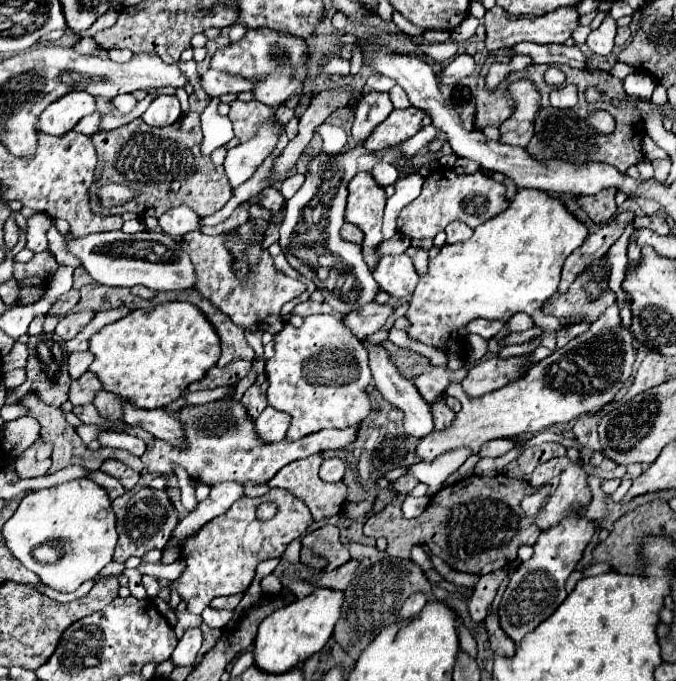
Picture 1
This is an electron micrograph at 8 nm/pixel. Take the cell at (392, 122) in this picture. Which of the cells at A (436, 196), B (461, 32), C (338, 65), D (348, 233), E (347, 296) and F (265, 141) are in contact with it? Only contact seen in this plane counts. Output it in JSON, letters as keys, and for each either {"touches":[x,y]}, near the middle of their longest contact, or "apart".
{"A":"apart","B":"apart","C":"apart","D":"apart","E":{"touches":[398,143]},"F":"apart"}

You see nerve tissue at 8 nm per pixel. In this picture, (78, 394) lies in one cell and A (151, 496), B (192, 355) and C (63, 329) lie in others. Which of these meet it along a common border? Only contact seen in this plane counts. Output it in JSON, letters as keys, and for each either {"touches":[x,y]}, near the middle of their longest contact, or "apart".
{"A":"apart","B":{"touches":[97,378]},"C":"apart"}

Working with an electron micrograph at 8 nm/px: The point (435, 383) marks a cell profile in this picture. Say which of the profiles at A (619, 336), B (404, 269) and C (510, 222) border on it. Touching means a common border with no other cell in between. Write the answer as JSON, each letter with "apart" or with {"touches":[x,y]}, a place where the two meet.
{"A":{"touches":[449,384]},"B":"apart","C":{"touches":[455,370]}}

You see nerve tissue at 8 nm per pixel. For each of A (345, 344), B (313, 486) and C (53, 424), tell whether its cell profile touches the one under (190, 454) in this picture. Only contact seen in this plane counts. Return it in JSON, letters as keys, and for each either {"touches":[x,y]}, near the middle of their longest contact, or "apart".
{"A":{"touches":[319,430]},"B":{"touches":[293,460]},"C":{"touches":[141,461]}}

